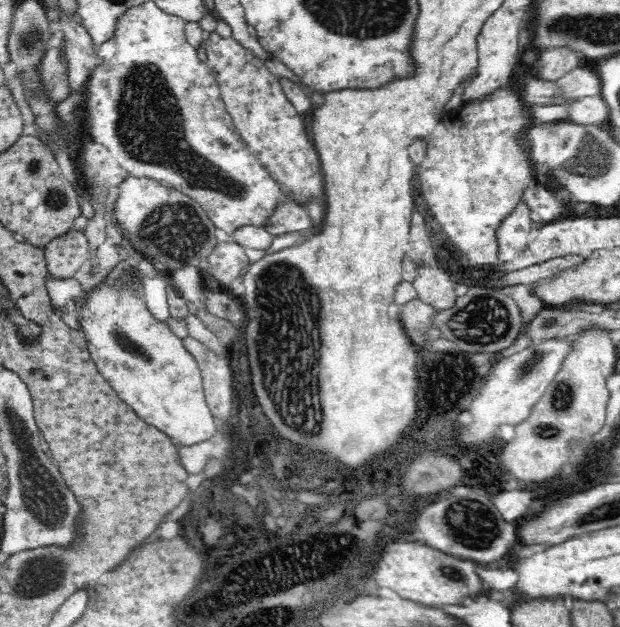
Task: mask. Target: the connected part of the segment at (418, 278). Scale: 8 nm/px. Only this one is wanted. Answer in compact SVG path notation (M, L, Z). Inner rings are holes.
M422 266L418 268L413 280L417 296L434 309L447 309L457 297L454 282L440 268Z

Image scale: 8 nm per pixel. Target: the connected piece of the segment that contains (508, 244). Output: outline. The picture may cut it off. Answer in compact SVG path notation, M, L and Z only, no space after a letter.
M520 200L496 225L494 236L498 263L517 260L520 252L533 240L537 225L530 218L530 212L532 210Z

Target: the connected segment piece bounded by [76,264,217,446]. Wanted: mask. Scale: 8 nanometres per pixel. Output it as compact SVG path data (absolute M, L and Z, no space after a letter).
M128 264L124 270L116 274L112 272L98 284L86 292L86 298L76 312L80 316L78 324L85 338L86 352L90 355L96 371L104 377L108 387L118 395L124 405L177 444L190 446L209 441L217 430L214 425L215 418L205 400L203 378L198 363L194 355L184 347L183 340L172 332L170 325L162 319L156 319L154 313L150 312L143 294L140 294L140 272L136 268L130 268Z

